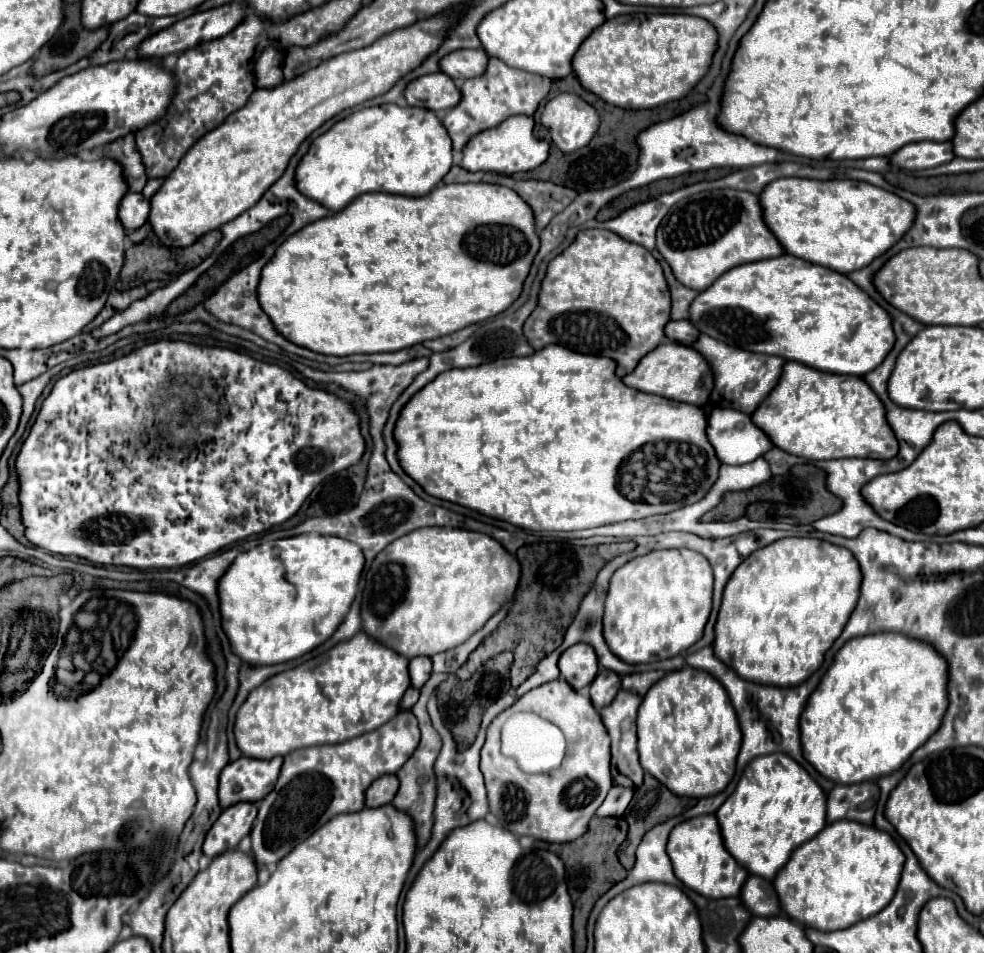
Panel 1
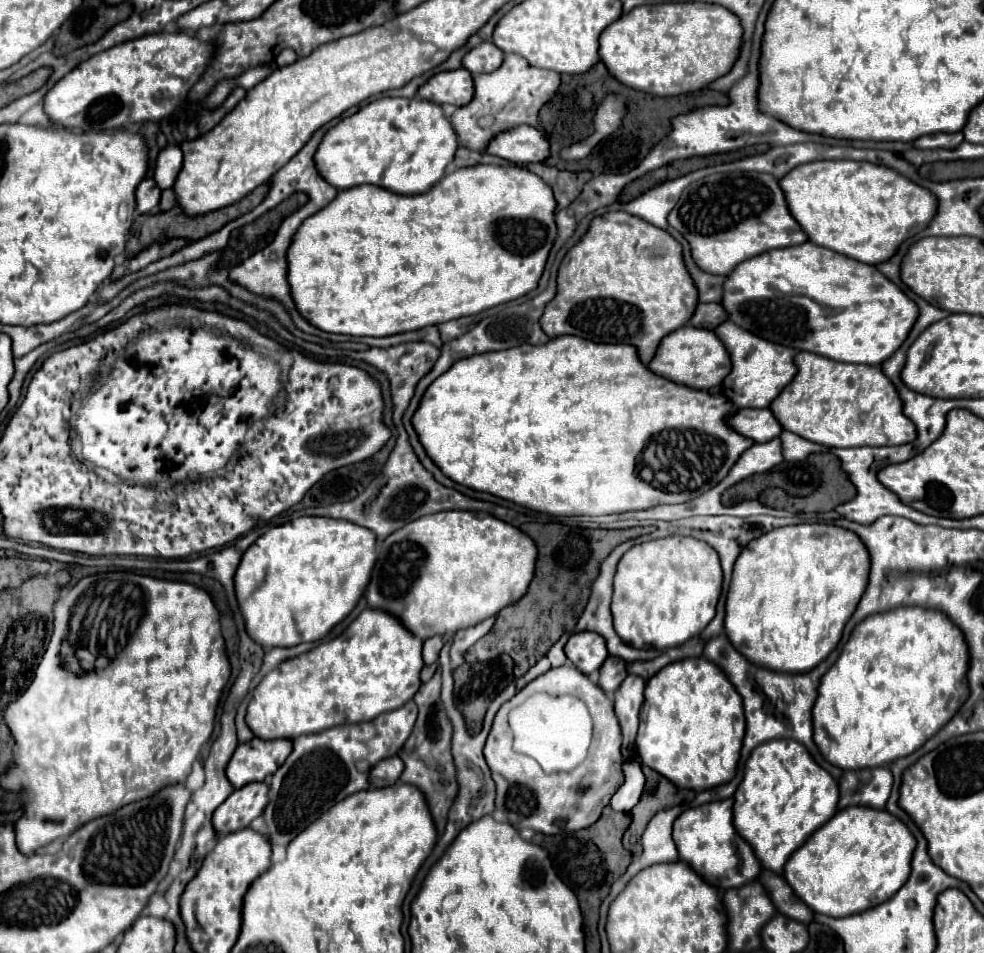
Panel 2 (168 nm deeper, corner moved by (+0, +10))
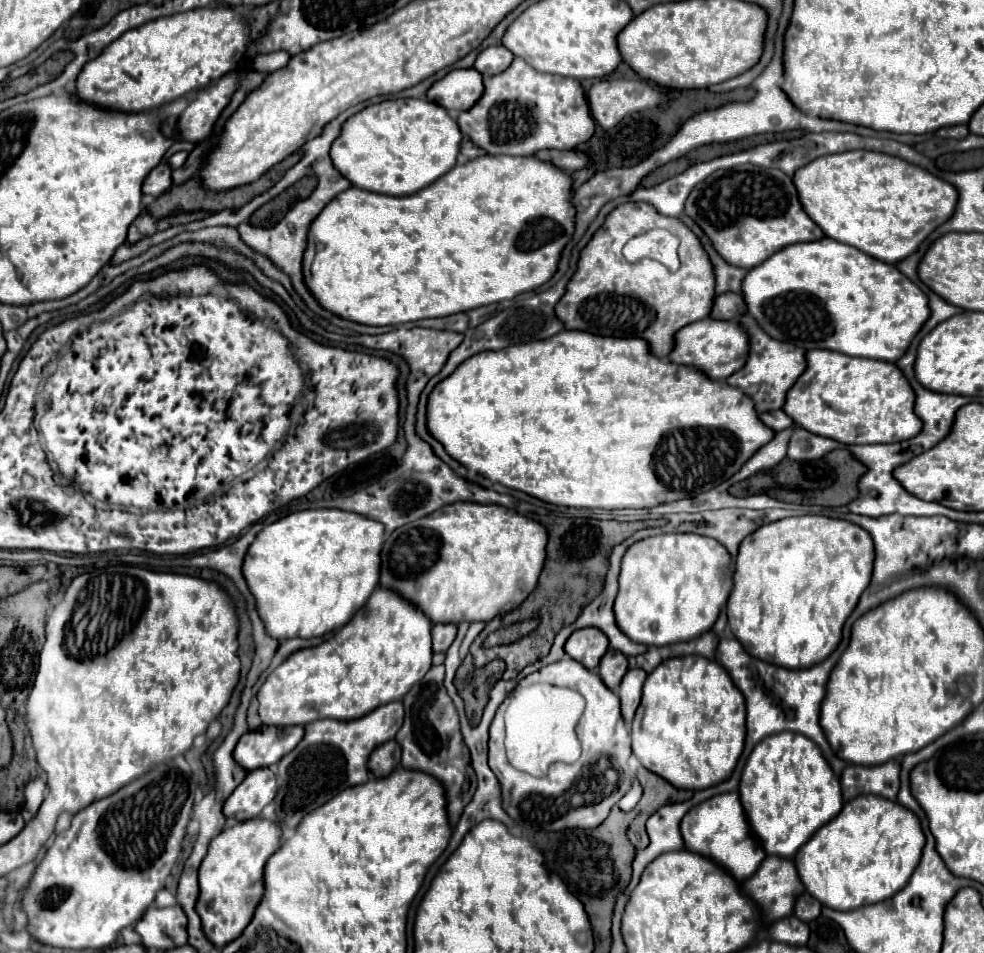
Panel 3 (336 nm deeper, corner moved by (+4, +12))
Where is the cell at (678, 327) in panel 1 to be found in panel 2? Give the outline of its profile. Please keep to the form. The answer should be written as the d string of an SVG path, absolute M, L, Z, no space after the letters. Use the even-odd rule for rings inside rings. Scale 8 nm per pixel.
M699 304L689 320L691 326L707 328L707 330L713 330L721 322L725 322L725 312L723 312L721 304Z

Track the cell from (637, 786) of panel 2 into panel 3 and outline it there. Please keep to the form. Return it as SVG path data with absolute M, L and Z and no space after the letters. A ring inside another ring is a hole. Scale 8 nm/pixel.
M633 780L633 786L631 786L631 790L627 792L627 796L619 800L619 808L621 808L623 812L633 810L641 799L641 792L643 792L643 790L641 790L641 784L639 784L637 780Z

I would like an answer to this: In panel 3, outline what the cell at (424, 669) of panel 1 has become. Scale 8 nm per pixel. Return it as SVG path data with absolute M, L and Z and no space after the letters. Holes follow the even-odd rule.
M433 626L433 652L445 652L455 640L457 626Z

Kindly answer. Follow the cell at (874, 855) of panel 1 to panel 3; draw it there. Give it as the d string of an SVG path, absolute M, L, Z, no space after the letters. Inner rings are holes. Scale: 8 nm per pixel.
M863 794L861 798L845 802L843 810L831 822L821 826L815 836L797 852L795 862L807 892L819 898L821 904L833 910L855 910L859 906L877 904L897 894L897 890L907 884L913 870L917 868L923 854L923 846L925 834L921 830L919 818L911 810L907 810L899 802L873 794Z

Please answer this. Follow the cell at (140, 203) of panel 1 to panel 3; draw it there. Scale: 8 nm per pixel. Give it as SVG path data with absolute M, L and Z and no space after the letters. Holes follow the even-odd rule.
M161 162L159 166L155 166L149 176L145 178L143 182L143 194L149 194L149 196L161 196L165 190L171 188L173 180L171 180L171 166L167 162Z

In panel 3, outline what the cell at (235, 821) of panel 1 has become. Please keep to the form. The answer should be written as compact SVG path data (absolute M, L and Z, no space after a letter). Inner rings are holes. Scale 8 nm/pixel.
M257 768L247 774L247 778L233 790L225 802L225 816L229 820L251 820L261 814L261 810L277 794L277 776L273 768Z

